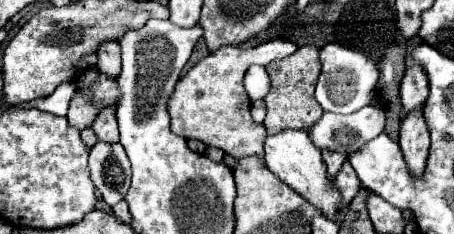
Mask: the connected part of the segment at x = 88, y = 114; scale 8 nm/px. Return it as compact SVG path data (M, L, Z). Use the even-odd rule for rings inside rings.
M100 72L100 76L92 82L92 86L78 90L70 100L70 108L66 114L68 124L74 126L76 130L90 128L100 110L116 106L118 98L120 98L118 80Z

